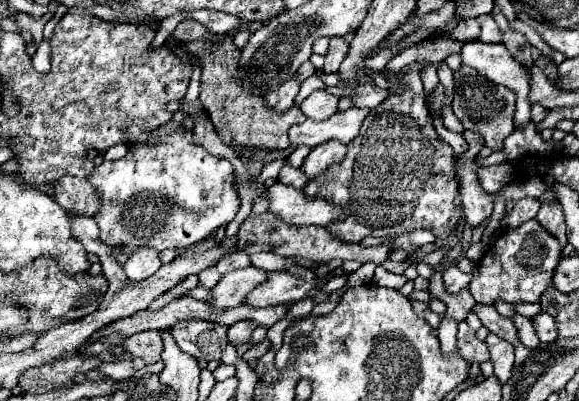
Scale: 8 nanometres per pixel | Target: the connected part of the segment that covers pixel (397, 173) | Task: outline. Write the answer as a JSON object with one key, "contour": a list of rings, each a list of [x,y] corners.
{"contour":[[[394,72],[388,74],[388,98],[380,106],[370,110],[368,118],[360,126],[360,134],[348,144],[346,158],[338,164],[328,166],[326,172],[310,180],[304,192],[320,194],[320,198],[340,202],[340,206],[348,210],[348,218],[344,222],[336,222],[336,226],[326,226],[328,232],[338,236],[340,240],[360,242],[366,236],[394,238],[398,234],[418,228],[430,230],[434,236],[446,240],[460,222],[460,212],[454,204],[454,198],[458,196],[458,186],[452,174],[452,154],[452,148],[436,134],[428,108],[424,106],[420,72]]]}

